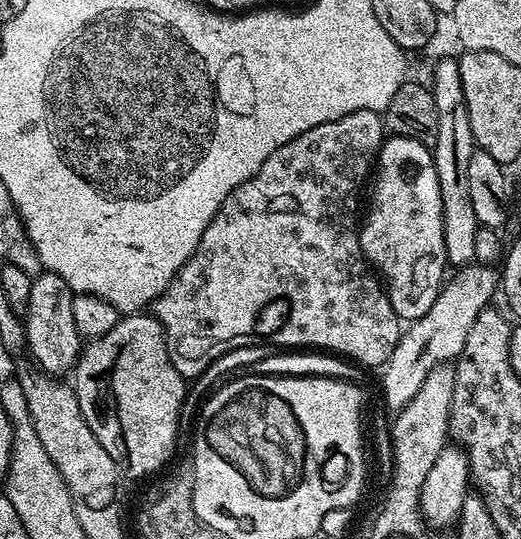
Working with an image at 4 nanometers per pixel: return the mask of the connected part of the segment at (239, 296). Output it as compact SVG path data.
M357 109L345 117L334 119L333 121L325 121L321 125L317 125L313 129L309 129L297 137L293 137L293 141L289 141L285 145L281 145L281 149L277 149L277 153L273 153L269 156L269 158L265 161L265 165L261 165L261 169L256 175L249 177L249 181L245 181L241 185L237 185L237 189L233 189L233 193L229 193L229 197L225 197L225 201L221 205L221 209L217 209L217 213L213 217L213 221L209 221L209 225L201 237L201 241L197 245L195 252L193 252L193 254L189 257L189 261L185 261L183 268L181 268L181 270L179 270L179 272L173 277L171 284L169 284L169 286L156 297L153 304L153 315L156 319L158 319L159 324L163 327L163 332L167 335L167 352L169 353L169 357L173 361L173 365L177 369L177 373L181 373L184 379L194 381L198 375L205 374L206 371L210 369L211 363L217 362L218 359L226 353L226 351L235 351L238 347L251 347L254 343L276 343L276 345L279 346L276 348L279 349L326 349L328 352L338 353L340 356L354 361L356 364L362 365L364 368L376 367L376 369L379 369L386 364L387 358L393 353L393 349L399 340L399 336L401 334L401 320L399 318L399 314L393 309L391 298L387 295L384 284L380 282L377 278L376 272L369 266L363 253L363 247L359 244L359 228L361 226L361 219L359 216L361 211L361 203L359 207L359 190L362 189L363 182L365 182L366 179L368 182L369 176L372 174L373 168L376 166L379 151L383 147L384 138L385 124L383 122L382 114L377 111L370 111L369 109Z

